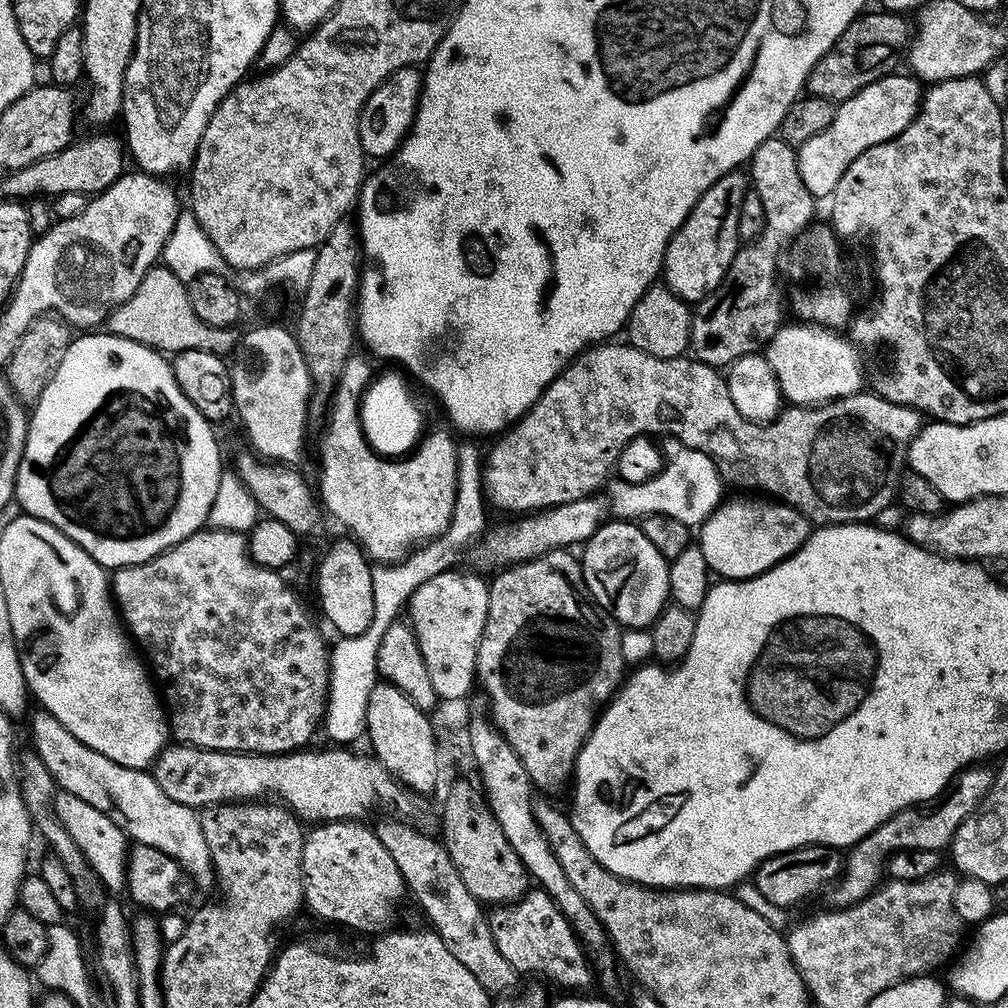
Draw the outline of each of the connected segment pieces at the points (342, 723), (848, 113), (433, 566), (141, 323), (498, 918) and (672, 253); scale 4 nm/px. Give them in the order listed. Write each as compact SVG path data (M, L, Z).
M340 636L338 642L332 648L332 677L328 680L328 712L322 716L322 732L329 736L329 741L335 742L340 746L351 745L351 740L356 740L365 735L366 710L368 709L368 699L370 690L374 683L374 661L378 654L378 644L376 640L369 640L363 636Z
M889 74L880 80L870 82L858 94L839 101L836 104L834 122L822 130L822 134L814 134L810 142L800 145L796 153L798 174L802 174L802 182L806 182L806 190L817 198L831 197L834 186L838 186L838 178L846 174L846 166L862 154L862 150L870 150L870 146L878 146L906 130L920 109L922 95L921 81L915 75L896 76Z
M468 442L468 443L472 443L472 444L461 443L457 447L456 461L458 462L458 474L456 475L456 498L455 498L454 514L451 515L451 520L448 523L448 526L447 526L446 530L443 532L443 534L440 536L437 536L433 540L428 541L425 544L421 544L418 547L414 548L412 550L412 552L410 552L408 554L408 556L406 556L401 562L397 562L395 564L389 564L389 565L378 564L373 567L372 574L371 574L371 586L372 586L372 597L374 598L374 614L371 616L371 622L374 625L375 631L377 633L385 632L387 627L390 626L393 623L393 621L395 621L401 615L402 609L407 605L409 597L412 596L414 590L416 590L418 588L418 586L420 586L422 584L422 582L429 581L430 578L437 577L438 574L449 571L452 567L455 567L457 565L455 563L459 560L462 550L472 540L476 539L486 528L487 507L486 507L486 501L485 501L484 494L483 494L483 460L484 460L484 456L483 456L482 450L480 452L479 448L476 445L474 445L477 443L474 443L474 442Z
M163 266L151 268L146 278L138 282L138 290L113 312L109 312L106 328L113 336L130 338L165 354L175 354L182 350L206 350L227 357L238 344L237 333L232 328L206 326L206 322L194 314L194 309L190 307L187 283Z
M529 890L513 904L493 907L488 925L502 958L514 966L517 974L524 975L525 972L528 976L545 976L549 985L568 988L564 990L588 990L594 984L594 969L571 924L544 892Z
M743 171L727 172L714 186L698 198L694 210L682 222L680 229L672 235L666 246L663 283L669 290L678 294L678 298L689 302L704 300L720 285L726 270L730 270L730 262L734 262L734 254L742 247L738 234L738 214L742 210L742 198L749 191L750 180Z

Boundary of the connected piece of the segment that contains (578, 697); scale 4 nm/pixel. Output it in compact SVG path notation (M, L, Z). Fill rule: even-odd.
M551 548L546 554L536 556L521 564L505 567L503 570L497 571L500 573L496 577L491 577L488 585L486 626L482 630L482 638L476 655L476 680L479 687L481 684L485 694L488 695L488 704L492 707L490 719L498 731L504 735L506 742L510 742L510 746L518 754L522 766L526 766L533 785L539 791L541 788L544 791L541 793L544 794L552 794L548 792L558 791L567 780L569 783L573 779L576 756L584 743L588 741L588 737L591 736L598 713L619 692L620 685L626 679L626 665L622 658L622 642L620 641L621 625L617 624L613 616L609 616L604 609L596 605L596 600L590 594L590 590L584 581L579 559L575 555L571 556L570 553L571 551L562 548Z

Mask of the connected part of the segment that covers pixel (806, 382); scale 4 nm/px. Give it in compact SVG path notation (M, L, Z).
M788 322L780 327L766 349L770 370L774 370L781 397L789 405L828 404L842 396L853 396L865 387L860 352L847 335L840 336L844 334L808 322L792 323L796 324Z

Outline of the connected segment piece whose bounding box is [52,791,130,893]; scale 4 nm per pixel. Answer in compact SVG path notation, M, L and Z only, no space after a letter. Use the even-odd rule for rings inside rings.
M57 791L52 807L54 814L58 814L58 822L66 826L66 834L78 842L78 850L90 862L90 866L96 872L96 877L100 880L105 889L112 892L125 891L128 882L128 853L130 851L130 841L113 820L102 810L94 810L90 802L82 802L82 798L77 798L69 792Z

